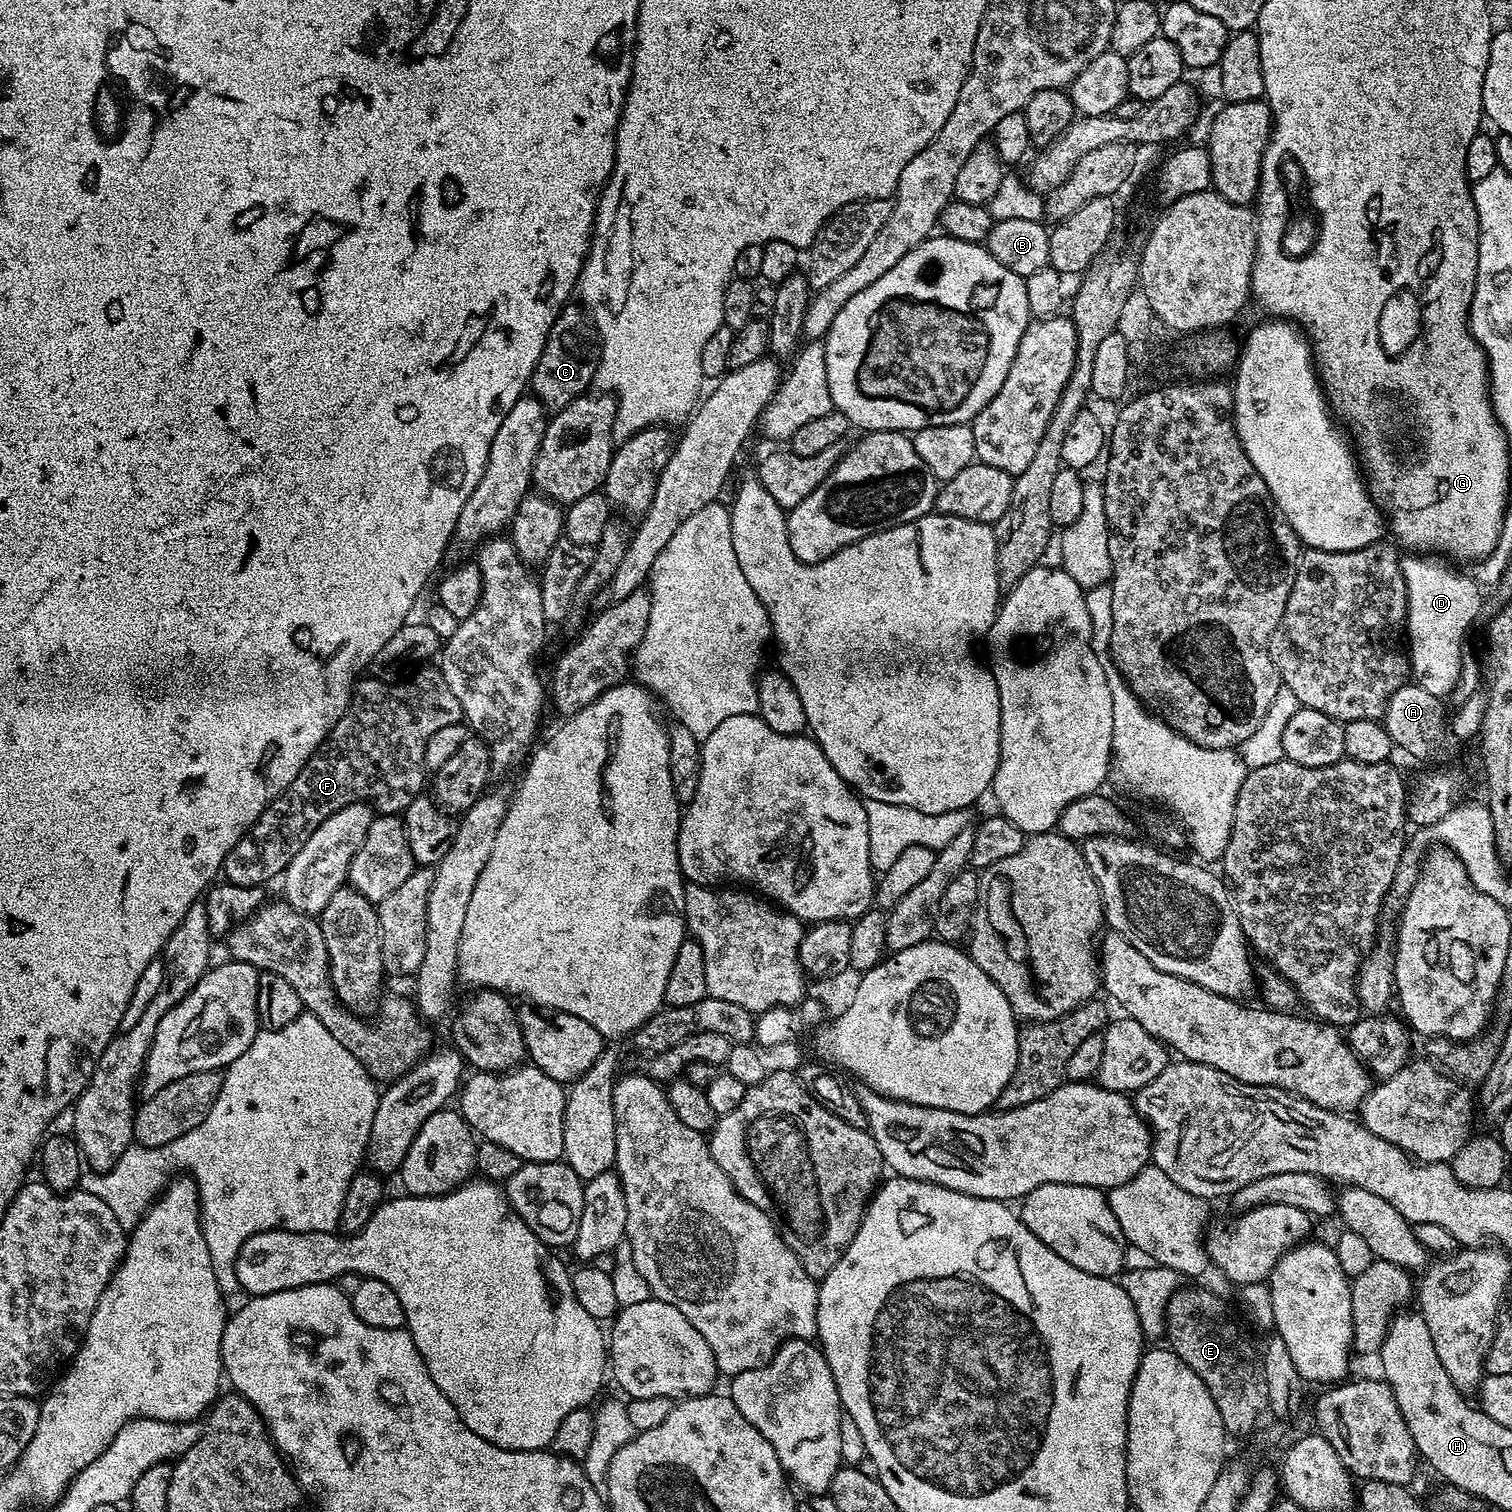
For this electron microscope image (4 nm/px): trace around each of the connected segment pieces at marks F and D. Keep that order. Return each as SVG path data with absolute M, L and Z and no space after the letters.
M421 666L415 669L415 676L416 680L404 678L399 682L367 678L355 685L347 712L342 714L323 746L308 759L298 778L294 778L281 796L268 805L251 830L237 842L234 850L226 854L222 876L227 883L247 888L268 886L275 876L277 879L283 873L294 854L306 846L306 838L310 838L310 834L314 834L314 830L318 830L318 826L326 822L330 814L361 802L371 804L380 814L400 814L410 806L410 802L414 802L416 796L425 791L426 742L430 742L430 738L434 738L442 726L461 723L464 711L458 698L454 698L454 693L450 691L450 686L446 686L446 678L439 666Z
M1408 554L1400 561L1402 574L1408 591L1408 618L1406 621L1406 651L1410 661L1410 676L1415 683L1430 694L1441 698L1451 697L1462 670L1462 658L1466 654L1464 639L1468 636L1468 627L1476 620L1480 612L1481 585L1471 575L1463 576L1451 568L1451 563L1432 554Z

